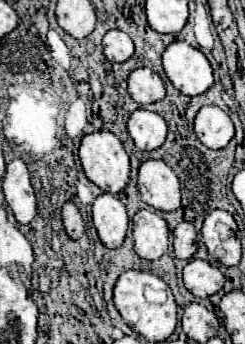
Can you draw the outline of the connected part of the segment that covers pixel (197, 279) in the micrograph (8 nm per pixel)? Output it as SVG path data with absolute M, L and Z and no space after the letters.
M190 260L184 266L182 272L184 286L196 296L196 298L208 298L224 288L224 274L220 268L212 266L210 262L204 260Z

